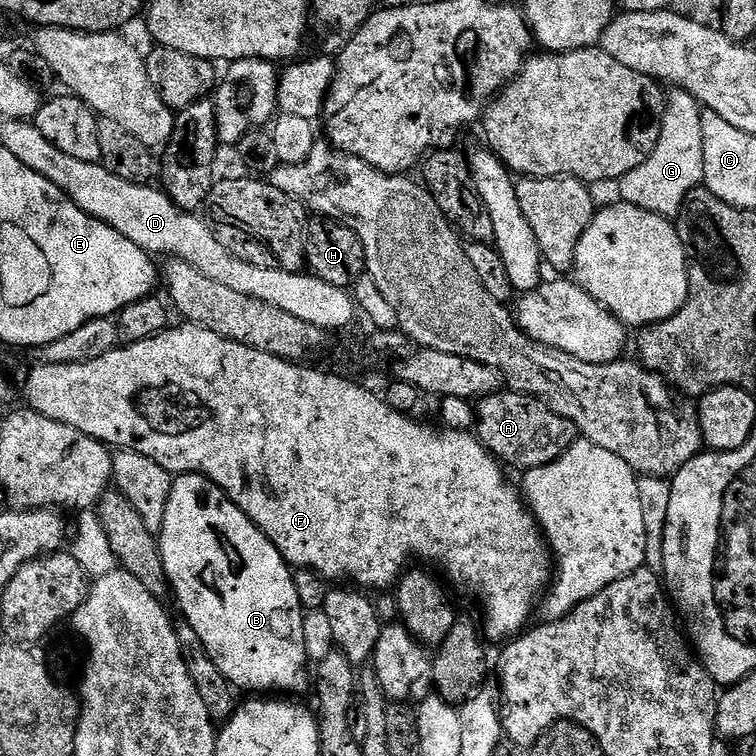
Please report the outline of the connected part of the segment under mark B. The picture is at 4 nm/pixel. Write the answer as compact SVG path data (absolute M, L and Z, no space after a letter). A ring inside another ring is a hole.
M180 474L172 481L170 498L166 502L166 518L162 522L162 530L158 533L158 543L160 545L160 557L164 563L164 569L168 575L171 595L176 596L180 603L180 608L184 611L183 619L194 630L198 630L198 638L202 638L202 646L206 646L208 657L226 674L226 678L237 690L243 690L248 694L292 694L288 692L304 692L310 688L310 661L306 654L306 642L302 638L302 622L306 615L306 608L300 605L300 592L296 589L296 580L293 569L282 558L282 554L262 534L258 525L250 519L245 512L232 501L231 498L224 495L224 491L218 487L213 480L206 479L199 474Z

